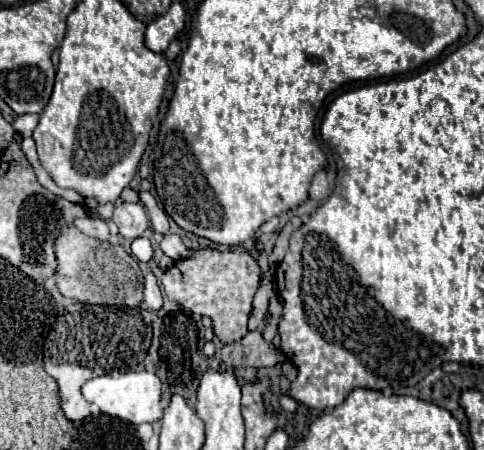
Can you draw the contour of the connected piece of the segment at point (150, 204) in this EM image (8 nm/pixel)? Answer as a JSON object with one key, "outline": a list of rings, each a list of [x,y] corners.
{"outline":[[[141,191],[139,195],[141,195],[141,202],[149,215],[153,229],[157,233],[167,233],[167,229],[169,229],[169,217],[167,217],[167,213],[157,199],[149,191]]]}

